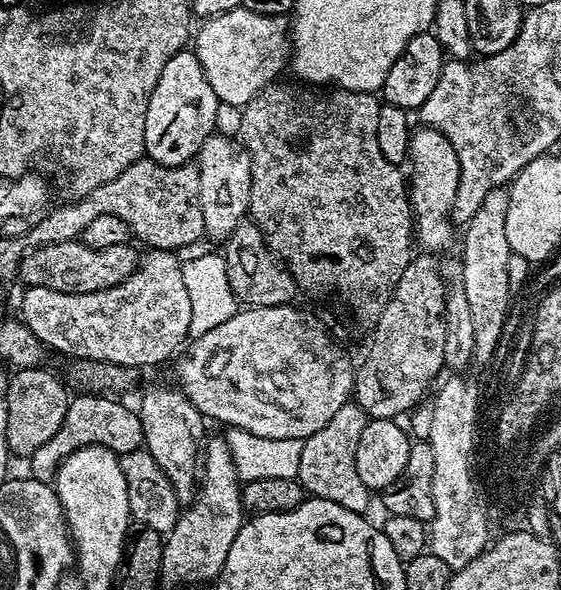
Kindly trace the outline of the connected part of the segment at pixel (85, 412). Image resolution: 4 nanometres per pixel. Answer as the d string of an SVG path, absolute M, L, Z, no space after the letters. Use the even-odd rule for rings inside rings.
M79 393L71 397L68 412L64 412L64 424L56 428L56 436L52 436L52 440L47 440L40 448L36 448L36 452L30 454L29 477L53 483L54 473L60 463L72 456L72 452L85 446L103 446L119 456L143 449L142 422L138 419L137 409L129 410L122 400L114 396Z

